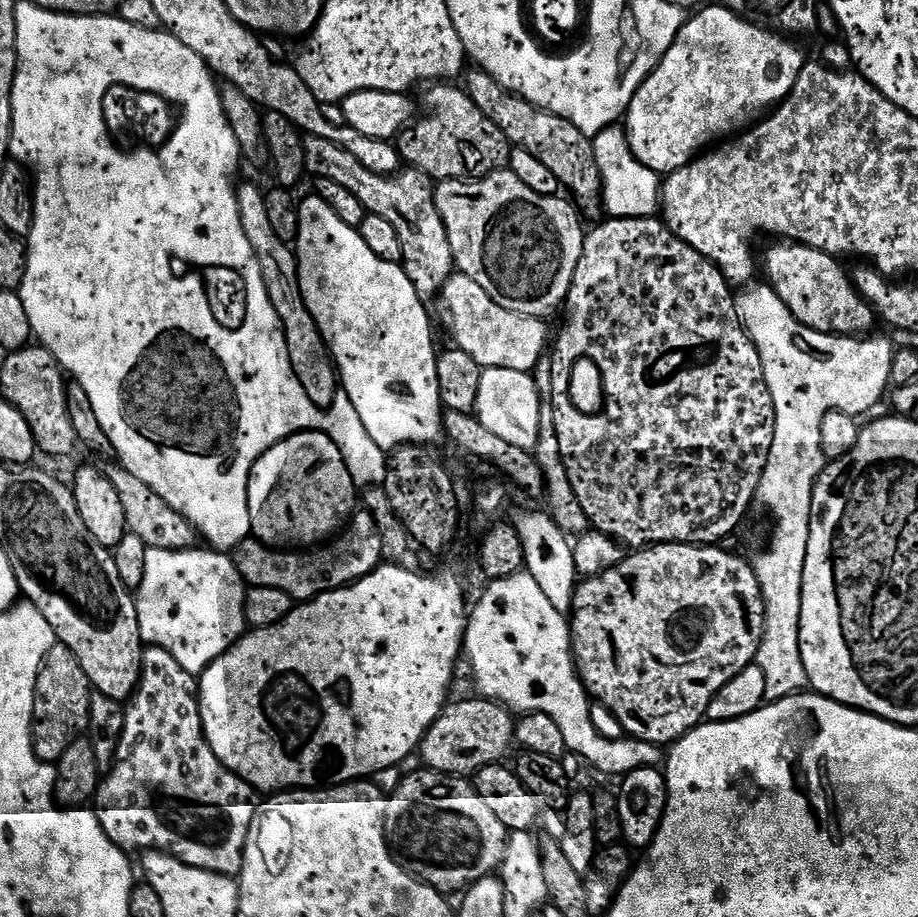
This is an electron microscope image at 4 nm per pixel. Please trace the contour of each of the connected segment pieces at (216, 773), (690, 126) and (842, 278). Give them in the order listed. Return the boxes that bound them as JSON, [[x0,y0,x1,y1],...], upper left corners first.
[[94,646,258,878],[626,6,806,174],[762,242,878,336]]

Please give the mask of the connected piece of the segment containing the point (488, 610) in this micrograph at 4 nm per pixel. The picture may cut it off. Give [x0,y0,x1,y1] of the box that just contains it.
[463,570,662,778]

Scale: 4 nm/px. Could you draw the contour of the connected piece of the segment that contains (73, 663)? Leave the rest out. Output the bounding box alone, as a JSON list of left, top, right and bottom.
[32,643,94,762]

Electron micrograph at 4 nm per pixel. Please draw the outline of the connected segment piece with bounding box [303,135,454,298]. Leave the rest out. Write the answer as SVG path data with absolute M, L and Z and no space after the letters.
M305 135L303 141L305 169L311 175L313 172L313 177L330 178L334 182L346 186L346 190L350 190L350 194L354 194L354 198L358 198L358 202L362 202L365 213L378 218L386 218L386 222L390 222L390 226L394 226L394 230L398 230L398 242L402 242L402 258L404 259L402 267L410 278L410 282L414 282L414 290L418 290L421 298L439 297L443 293L444 283L454 274L454 265L450 250L450 238L446 234L442 214L438 214L436 189L432 179L425 172L419 172L416 168L410 167L405 167L393 175L383 176L377 172L366 170L366 166L362 166L362 162L358 162L358 158L354 158L354 154L342 150L342 146L334 146L334 142L326 142L326 138Z

